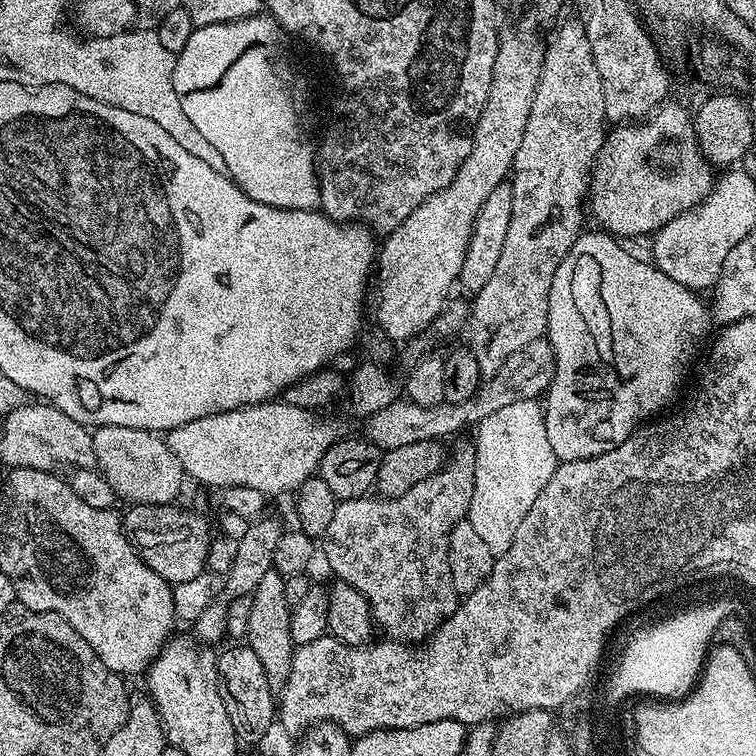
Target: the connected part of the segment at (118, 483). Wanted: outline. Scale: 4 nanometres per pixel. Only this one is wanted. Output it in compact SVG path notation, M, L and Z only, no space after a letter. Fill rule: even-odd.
M99 425L92 432L92 445L96 457L95 467L116 491L121 501L133 504L172 504L175 496L186 485L182 462L174 458L163 435L130 426Z

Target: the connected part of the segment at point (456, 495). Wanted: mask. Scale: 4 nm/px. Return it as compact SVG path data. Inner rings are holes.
M468 442L468 444L460 444L456 449L451 449L450 458L445 459L444 465L434 474L430 474L430 478L422 478L422 482L418 482L418 486L410 486L410 490L406 490L406 494L402 494L398 498L381 498L376 494L360 496L356 500L341 500L334 510L334 518L330 521L330 526L326 530L326 534L322 537L322 556L328 559L328 564L332 567L333 577L336 580L345 580L350 586L354 586L354 590L358 590L368 600L372 606L372 618L377 629L384 631L383 635L388 638L395 638L400 642L423 642L428 639L432 633L438 631L446 618L450 618L450 614L454 614L458 603L458 594L454 590L454 578L450 574L450 562L448 561L448 536L452 532L452 527L462 519L465 519L470 506L470 498L474 494L474 462L476 461L476 445Z

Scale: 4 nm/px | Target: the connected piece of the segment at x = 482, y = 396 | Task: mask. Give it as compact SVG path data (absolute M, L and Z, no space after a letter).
M541 338L534 342L526 342L506 358L506 362L494 378L484 380L480 388L466 402L454 402L453 404L439 404L438 406L418 406L407 398L398 398L384 410L378 410L373 416L363 421L363 435L378 445L381 450L397 448L398 446L410 446L413 442L426 442L427 440L447 441L447 436L460 432L463 428L471 429L482 422L494 410L502 410L510 406L515 400L536 400L547 393L552 385L552 372L556 369L556 363L552 357L552 347L547 338Z

